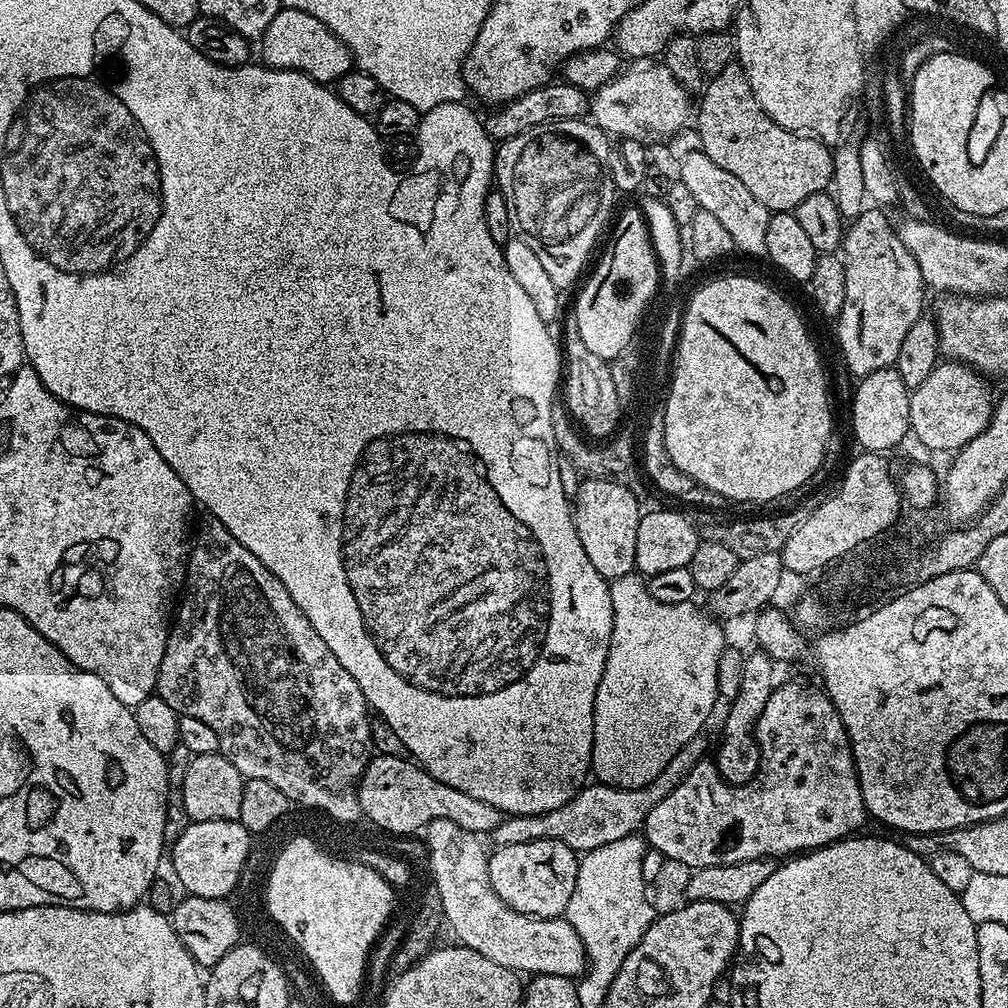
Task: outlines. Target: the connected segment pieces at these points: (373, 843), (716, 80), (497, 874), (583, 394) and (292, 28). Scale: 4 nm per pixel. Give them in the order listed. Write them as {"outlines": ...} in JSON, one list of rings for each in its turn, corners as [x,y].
{"outlines":[[[[367,770],[356,772],[355,780],[352,780],[352,794],[356,806],[356,815],[348,817],[333,816],[327,808],[321,808],[317,804],[307,804],[303,800],[297,800],[295,796],[286,795],[284,798],[284,811],[280,812],[271,823],[264,828],[248,827],[248,824],[238,823],[236,828],[244,832],[244,840],[248,840],[248,848],[244,848],[244,860],[240,860],[240,872],[236,872],[236,880],[232,880],[232,888],[222,893],[220,901],[230,906],[233,911],[233,919],[236,923],[236,938],[232,942],[232,948],[240,945],[254,945],[262,950],[264,960],[268,960],[272,967],[280,974],[280,979],[288,982],[293,991],[302,990],[306,986],[306,980],[313,993],[323,993],[328,989],[328,981],[323,973],[318,970],[318,965],[312,961],[310,952],[304,948],[301,941],[290,936],[284,925],[274,922],[276,915],[268,910],[268,898],[270,898],[270,884],[274,869],[280,862],[280,855],[288,851],[289,846],[296,844],[296,834],[304,834],[302,842],[310,846],[315,852],[328,856],[328,860],[343,862],[346,866],[357,868],[367,866],[365,854],[374,854],[378,850],[387,849],[387,840],[397,835],[393,828],[380,824],[375,817],[368,813],[363,803],[364,779],[368,776]]],[[[733,62],[726,66],[724,70],[717,76],[711,77],[705,83],[702,89],[700,100],[700,113],[695,113],[694,124],[696,120],[696,128],[700,131],[700,144],[699,147],[710,158],[710,162],[714,162],[722,170],[727,170],[730,174],[734,174],[734,178],[738,178],[738,182],[742,182],[742,186],[746,186],[746,190],[750,190],[750,194],[754,194],[754,198],[758,202],[762,202],[762,206],[768,208],[769,213],[773,212],[792,212],[797,206],[798,202],[802,202],[802,198],[810,198],[810,194],[815,192],[823,192],[832,183],[832,154],[833,149],[824,141],[816,139],[814,136],[801,134],[798,132],[788,132],[784,128],[778,126],[778,122],[771,120],[767,114],[762,110],[760,103],[754,98],[754,94],[750,90],[750,82],[746,78],[744,69],[740,67],[739,63]]],[[[554,840],[497,847],[488,858],[490,882],[498,898],[514,911],[537,918],[556,918],[567,909],[574,894],[577,867],[577,853],[570,846]]],[[[568,322],[564,328],[564,340],[562,336],[562,349],[569,355],[568,375],[562,381],[562,400],[567,405],[569,417],[579,427],[584,427],[592,436],[604,436],[608,438],[621,427],[620,409],[622,403],[615,390],[614,379],[611,380],[572,380],[572,376],[609,376],[611,370],[609,361],[592,356],[590,349],[586,347],[586,342],[578,334],[578,326],[575,322]]],[[[281,7],[280,12],[274,14],[274,22],[270,22],[270,26],[266,26],[266,30],[258,41],[258,47],[260,47],[261,56],[259,59],[267,67],[301,72],[309,76],[311,80],[315,80],[316,83],[325,86],[335,85],[337,80],[341,80],[354,68],[350,50],[327,26],[318,22],[318,18],[314,18],[314,14],[306,14],[302,10],[294,10],[293,8]]]]}

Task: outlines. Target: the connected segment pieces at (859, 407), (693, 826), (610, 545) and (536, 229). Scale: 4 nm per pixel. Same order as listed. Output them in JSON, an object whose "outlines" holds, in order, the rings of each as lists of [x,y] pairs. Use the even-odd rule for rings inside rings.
{"outlines":[[[[895,367],[874,370],[874,374],[859,377],[856,393],[852,396],[852,432],[859,446],[866,452],[888,454],[910,432],[910,389],[902,382]]],[[[792,680],[789,684],[781,683],[770,694],[770,702],[766,702],[766,710],[762,710],[762,718],[758,718],[756,723],[756,741],[760,743],[760,769],[756,772],[756,777],[748,784],[733,786],[724,781],[720,772],[716,769],[715,763],[711,759],[703,758],[694,766],[690,774],[668,797],[662,798],[660,802],[649,812],[642,827],[643,835],[647,843],[657,852],[661,852],[669,861],[677,860],[680,864],[685,864],[688,870],[697,870],[702,867],[716,867],[719,864],[736,864],[747,860],[760,860],[771,858],[788,858],[793,854],[803,854],[809,850],[826,848],[829,844],[834,844],[838,840],[851,837],[860,827],[864,820],[869,819],[868,807],[864,805],[860,783],[856,777],[856,763],[852,757],[852,744],[848,741],[848,731],[844,728],[842,718],[838,710],[832,705],[832,700],[828,693],[819,687],[811,688],[808,684],[799,684]]],[[[603,476],[585,479],[574,498],[574,519],[582,550],[606,581],[633,575],[638,546],[638,522],[642,506],[625,483]]],[[[581,118],[539,124],[514,138],[499,141],[496,149],[494,184],[502,198],[506,198],[506,210],[510,214],[515,239],[526,242],[526,246],[534,250],[546,274],[550,274],[550,282],[554,282],[558,289],[567,290],[576,279],[581,279],[580,271],[612,212],[612,203],[618,199],[608,169],[609,147],[610,140],[606,133],[595,123]]]]}

